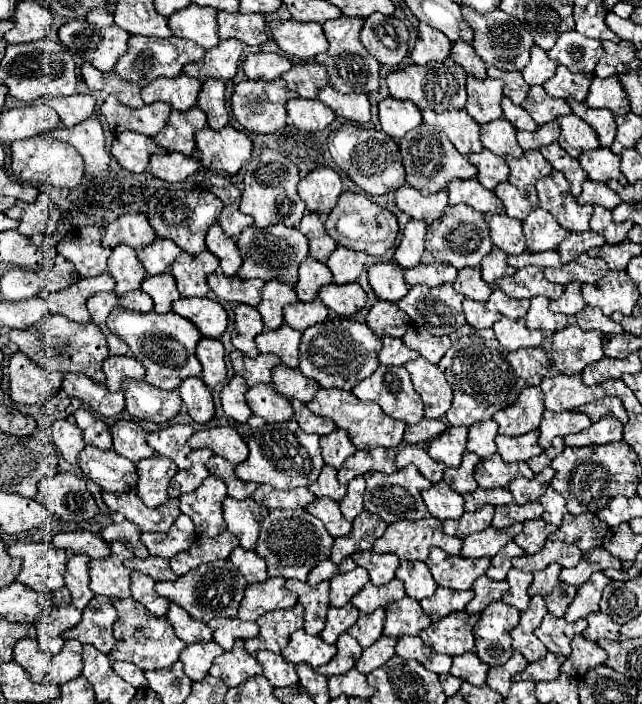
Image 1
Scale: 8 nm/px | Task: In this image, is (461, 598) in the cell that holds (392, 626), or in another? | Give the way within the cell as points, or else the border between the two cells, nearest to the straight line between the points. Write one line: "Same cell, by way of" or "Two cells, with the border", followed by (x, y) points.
Two cells, with the border (420, 602), (422, 609), (430, 616), (430, 619), (432, 619), (433, 622)

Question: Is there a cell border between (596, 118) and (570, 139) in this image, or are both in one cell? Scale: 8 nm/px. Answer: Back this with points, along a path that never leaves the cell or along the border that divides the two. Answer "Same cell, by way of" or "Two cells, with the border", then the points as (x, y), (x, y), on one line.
Two cells, with the border (572, 114), (583, 119), (594, 129), (601, 146)

